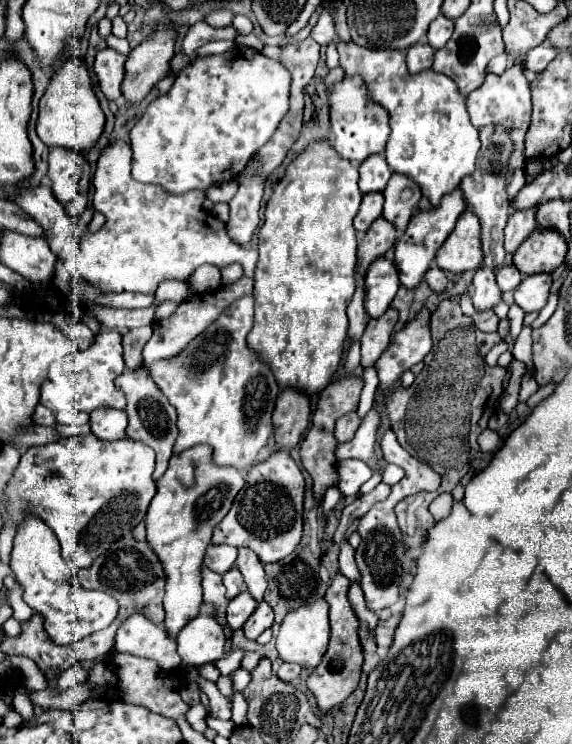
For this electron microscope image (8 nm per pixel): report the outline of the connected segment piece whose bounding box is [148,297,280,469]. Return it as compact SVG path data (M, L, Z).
M238 299L180 355L148 367L156 385L178 411L180 435L174 453L206 443L214 447L214 461L218 465L242 469L266 445L272 435L270 417L280 387L270 369L246 347L246 335L252 331L252 325L254 299Z

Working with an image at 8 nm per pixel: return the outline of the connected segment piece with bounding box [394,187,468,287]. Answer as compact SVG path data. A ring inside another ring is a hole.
M458 187L454 193L446 193L440 201L438 207L432 209L418 209L412 217L410 223L406 227L406 231L402 233L402 237L396 243L396 251L394 251L394 261L398 267L398 275L400 275L400 283L404 287L418 287L418 283L422 281L424 273L430 269L438 249L442 247L442 243L448 239L448 235L454 231L458 217L466 211L466 201L462 195L462 189Z

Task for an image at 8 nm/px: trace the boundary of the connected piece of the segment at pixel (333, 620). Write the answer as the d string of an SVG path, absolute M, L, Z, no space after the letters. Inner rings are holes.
M338 573L332 581L332 585L328 587L324 599L330 605L330 643L328 643L328 651L322 657L322 663L314 669L314 673L308 677L306 685L308 689L314 693L318 707L322 711L332 709L334 705L342 703L356 687L360 681L360 673L362 673L362 645L358 639L358 617L354 615L354 609L348 601L348 589L350 589L350 581L348 577L344 577L342 573Z

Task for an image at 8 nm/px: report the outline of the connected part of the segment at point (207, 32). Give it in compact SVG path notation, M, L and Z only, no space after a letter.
M206 21L202 23L196 23L188 29L186 37L182 39L182 45L180 45L180 55L186 55L186 57L194 57L196 51L210 43L210 41L216 41L216 39L236 39L238 31L234 31L234 27L224 27L224 29L216 29L212 25L208 25Z

